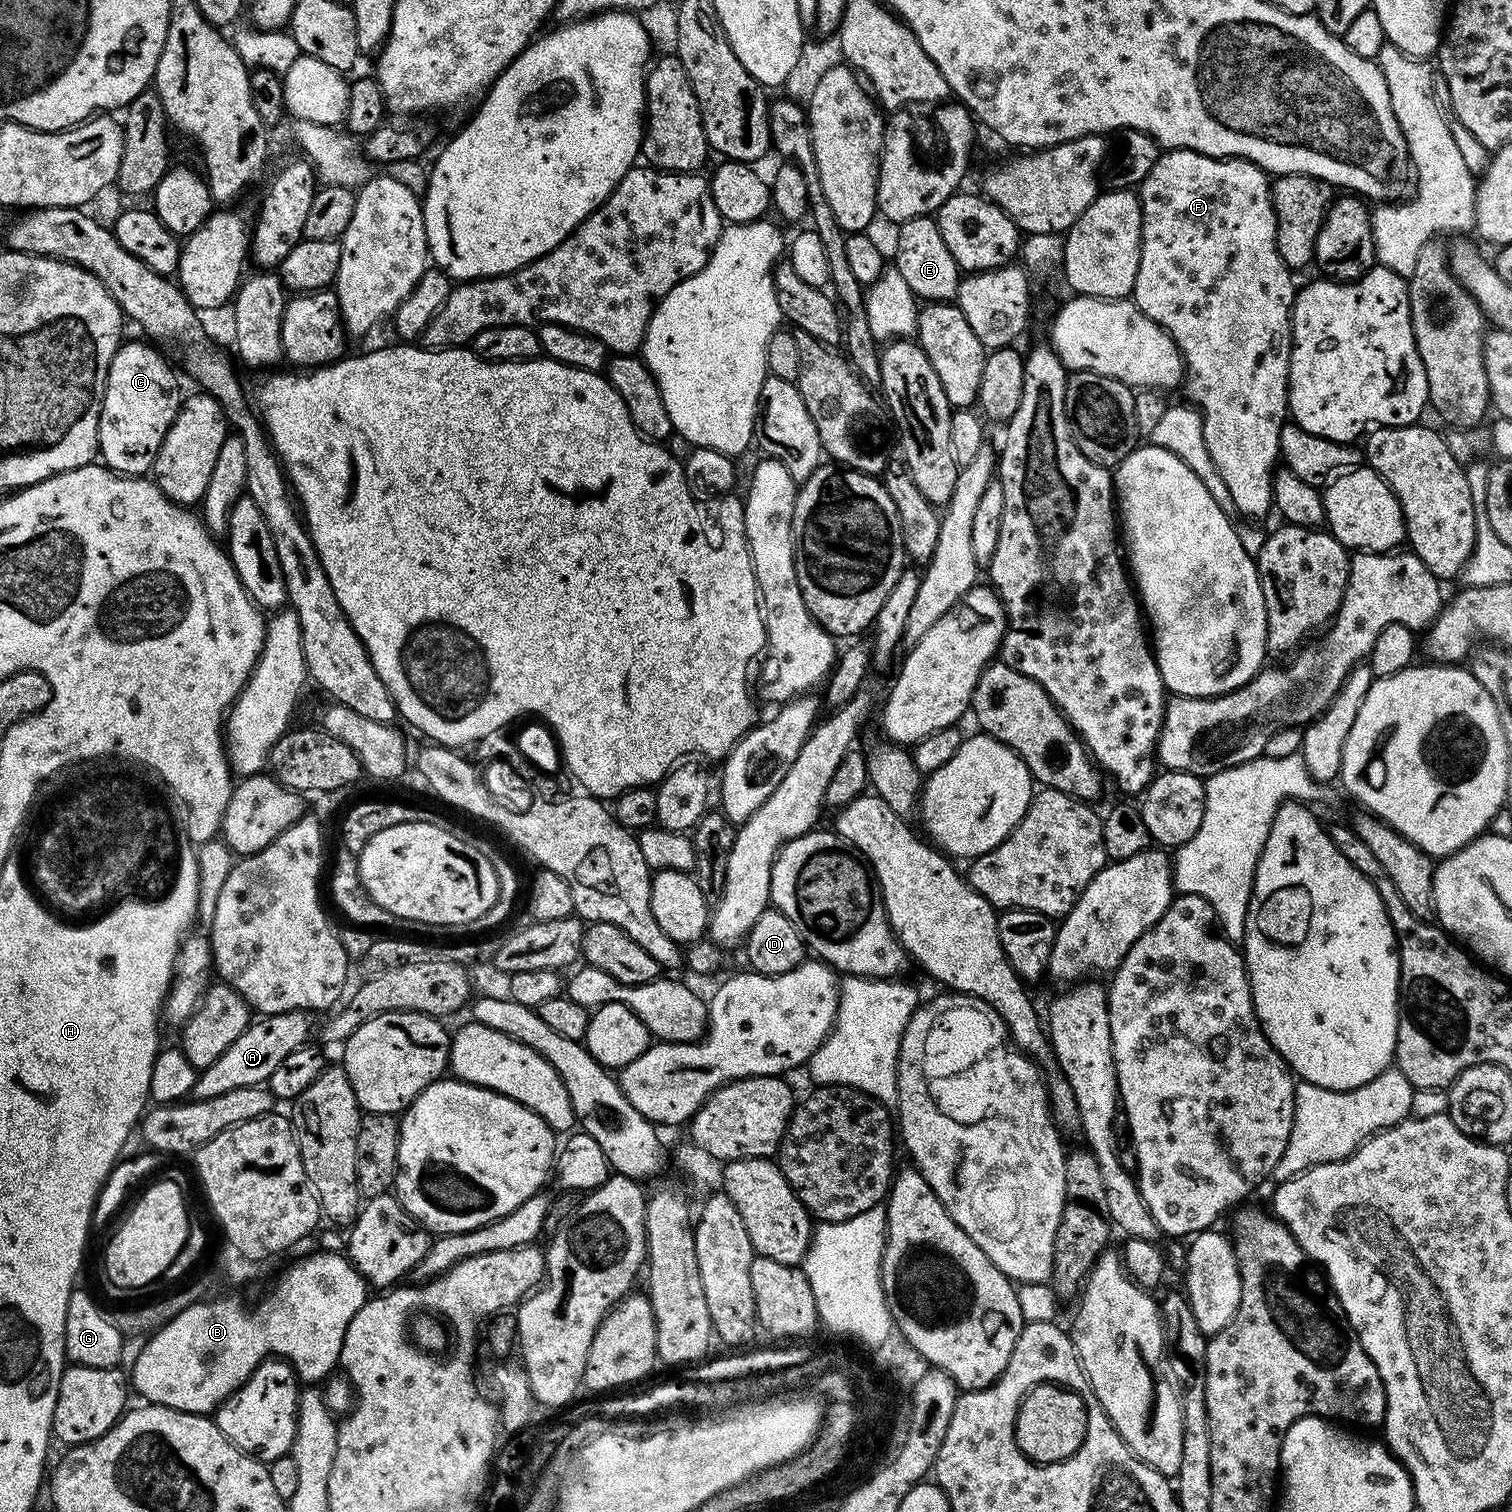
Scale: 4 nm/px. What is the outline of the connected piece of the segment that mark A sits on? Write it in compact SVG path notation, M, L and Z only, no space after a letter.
M297 1010L253 1019L248 1029L238 1034L234 1043L211 1066L199 1069L191 1099L218 1098L218 1094L227 1094L242 1086L267 1085L270 1074L274 1074L275 1068L282 1063L282 1058L286 1058L286 1054L294 1054L294 1050L309 1043L308 1031L312 1024L308 1021L308 1016L307 1011Z

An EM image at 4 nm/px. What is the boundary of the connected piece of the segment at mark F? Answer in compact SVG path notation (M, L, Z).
M1173 148L1161 154L1158 158L1158 162L1154 162L1154 167L1150 170L1150 174L1146 174L1146 178L1138 185L1138 195L1140 198L1140 209L1142 210L1142 234L1140 235L1140 261L1138 262L1138 274L1134 278L1131 299L1134 301L1136 308L1142 310L1142 314L1146 314L1146 318L1150 318L1158 326L1162 326L1166 329L1172 336L1174 343L1178 346L1178 350L1180 351L1186 369L1186 375L1182 381L1182 392L1185 392L1185 394L1189 396L1187 399L1195 405L1200 415L1204 417L1202 434L1206 438L1206 450L1210 450L1210 458L1214 462L1218 474L1222 474L1222 482L1226 482L1226 490L1230 490L1233 509L1235 509L1237 513L1240 511L1244 516L1264 516L1268 511L1271 513L1274 508L1272 477L1280 455L1280 435L1282 434L1282 426L1290 416L1288 411L1288 371L1290 370L1290 354L1292 353L1292 304L1296 300L1296 293L1298 291L1298 284L1295 284L1295 282L1292 281L1292 276L1294 276L1293 269L1289 268L1288 263L1282 258L1282 254L1278 254L1278 246L1276 245L1276 211L1272 205L1272 185L1270 183L1269 173L1258 167L1258 165L1251 164L1248 160L1207 156L1206 154L1191 152L1188 148Z

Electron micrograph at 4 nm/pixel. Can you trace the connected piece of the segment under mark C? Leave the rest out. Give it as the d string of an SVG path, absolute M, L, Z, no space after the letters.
M136 340L121 343L110 362L100 407L99 459L119 475L144 476L178 414L181 399L176 372L158 349Z

